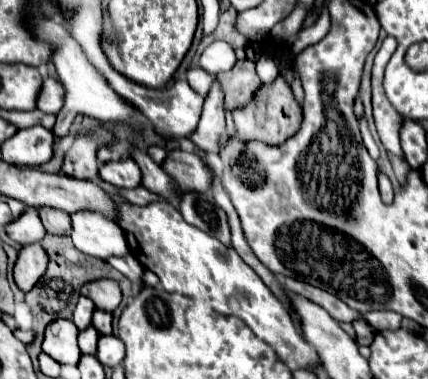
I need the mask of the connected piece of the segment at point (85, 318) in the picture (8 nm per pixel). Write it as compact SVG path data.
M79 297L79 303L77 303L75 313L73 313L73 323L77 325L79 331L83 331L83 329L87 329L87 327L91 325L91 315L93 315L93 311L95 311L93 301L87 299L87 297Z

